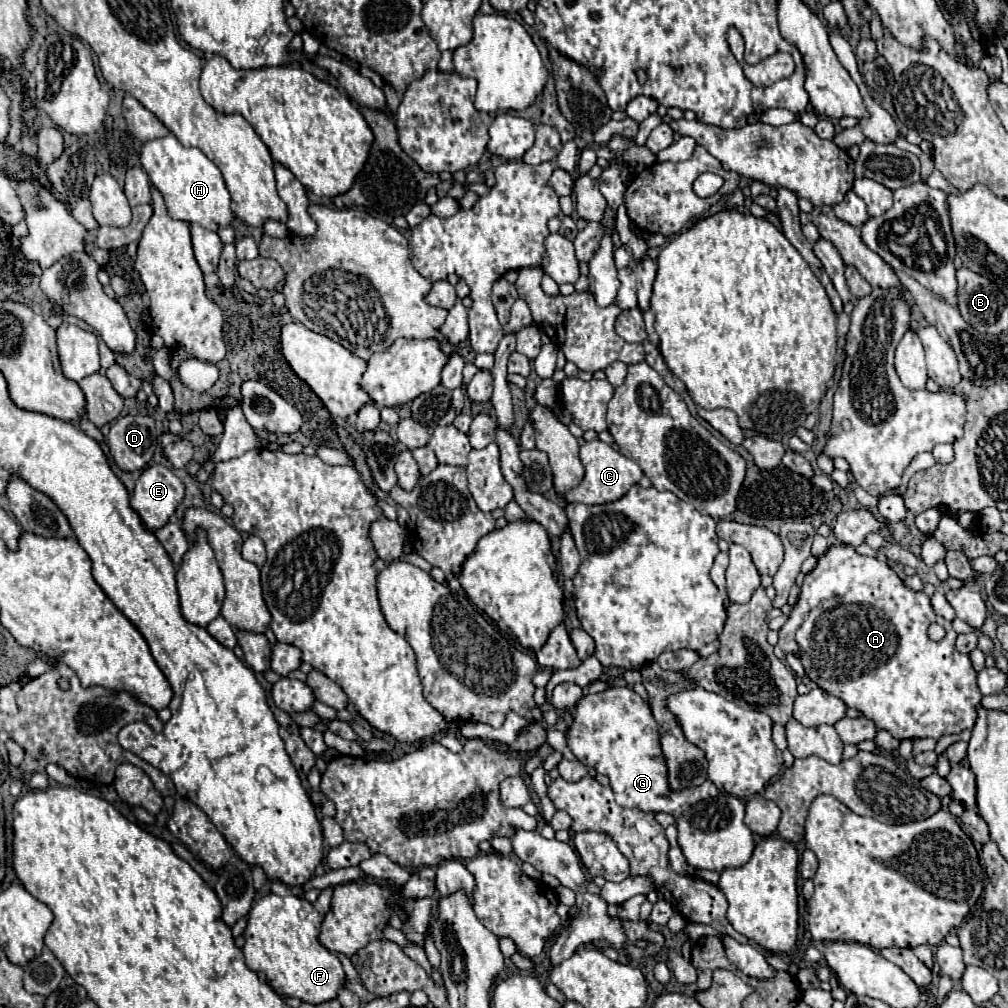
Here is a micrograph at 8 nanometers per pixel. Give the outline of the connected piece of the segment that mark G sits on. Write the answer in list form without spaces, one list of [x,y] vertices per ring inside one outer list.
[[[614,687],[604,693],[584,695],[576,705],[574,723],[566,741],[578,761],[610,779],[616,803],[622,807],[636,807],[654,813],[664,811],[678,819],[696,801],[718,793],[712,781],[704,781],[700,787],[680,793],[668,789],[666,765],[658,743],[658,725],[648,703],[628,687]]]

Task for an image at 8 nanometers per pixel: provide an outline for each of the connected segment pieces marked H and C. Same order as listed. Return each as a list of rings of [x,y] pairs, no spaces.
[[[168,133],[166,137],[150,139],[142,145],[140,163],[148,173],[150,183],[162,193],[174,219],[200,223],[210,231],[226,227],[234,219],[230,211],[230,193],[224,185],[222,173],[200,149],[184,147],[172,133]]]
[[[594,439],[594,441],[586,441],[582,447],[580,447],[580,461],[586,469],[584,473],[584,479],[574,487],[570,489],[564,497],[568,503],[574,503],[574,501],[580,501],[580,503],[588,503],[588,505],[600,505],[600,503],[610,503],[610,501],[616,501],[620,499],[634,483],[640,481],[642,477],[642,471],[640,467],[624,457],[622,453],[614,451],[610,445],[602,443],[600,439]]]

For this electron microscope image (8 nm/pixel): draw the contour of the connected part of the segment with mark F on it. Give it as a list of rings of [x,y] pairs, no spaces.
[[[274,893],[262,895],[258,901],[254,901],[254,905],[248,913],[246,929],[244,929],[246,943],[244,943],[242,951],[244,951],[244,959],[246,959],[248,969],[254,973],[262,971],[266,975],[270,987],[282,997],[296,997],[304,1003],[314,1003],[314,1005],[334,999],[336,991],[344,983],[344,971],[342,971],[338,957],[318,943],[320,923],[322,923],[322,915],[302,897],[296,897],[296,895],[280,897]]]

